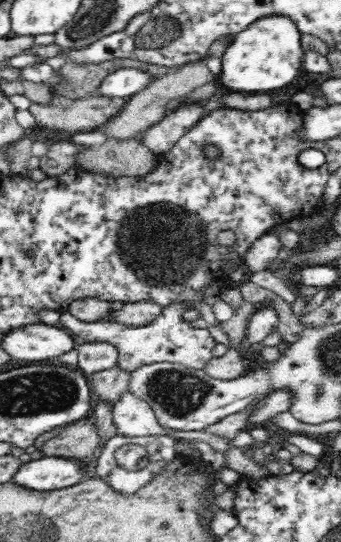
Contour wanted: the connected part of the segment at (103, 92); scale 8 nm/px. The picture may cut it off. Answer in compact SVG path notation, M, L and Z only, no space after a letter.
M135 67L118 69L103 79L103 83L96 89L96 96L127 100L142 92L151 81L154 79Z

